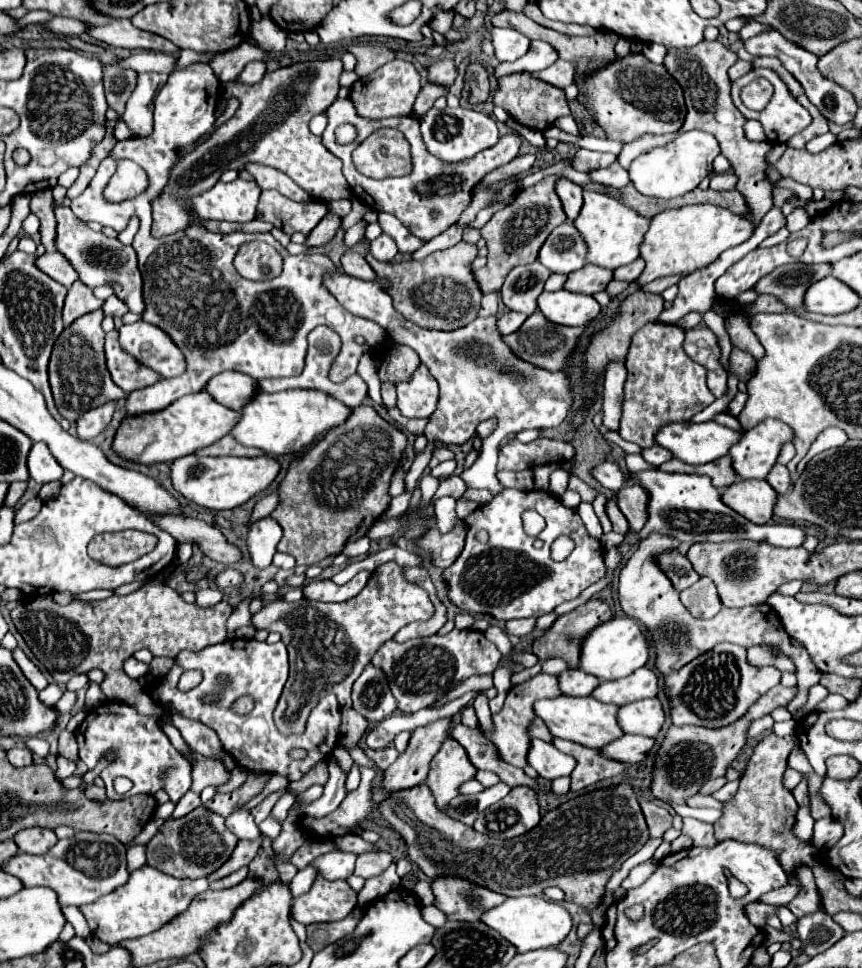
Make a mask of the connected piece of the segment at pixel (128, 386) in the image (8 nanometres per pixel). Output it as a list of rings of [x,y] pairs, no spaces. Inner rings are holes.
[[[112,330],[106,334],[106,360],[108,360],[108,370],[112,374],[112,380],[128,394],[138,388],[152,386],[162,380],[158,372],[152,368],[140,364],[134,356],[126,354],[120,344],[118,344],[118,330]],[[138,362],[138,366],[136,366]],[[138,368],[138,370],[136,370]]]

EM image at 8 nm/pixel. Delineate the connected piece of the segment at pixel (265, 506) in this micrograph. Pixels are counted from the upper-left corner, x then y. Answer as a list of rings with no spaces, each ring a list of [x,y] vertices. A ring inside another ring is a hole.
[[[272,492],[272,494],[268,494],[266,498],[262,498],[262,500],[256,504],[256,508],[254,508],[250,520],[254,522],[254,520],[258,520],[258,518],[268,516],[268,514],[276,508],[276,502],[278,502],[278,492]]]

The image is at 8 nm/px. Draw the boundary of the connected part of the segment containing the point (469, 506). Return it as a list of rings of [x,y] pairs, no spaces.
[[[460,497],[458,499],[458,502],[456,502],[456,514],[460,516],[460,518],[466,518],[474,508],[478,508],[478,504],[476,502],[469,501],[463,497]]]

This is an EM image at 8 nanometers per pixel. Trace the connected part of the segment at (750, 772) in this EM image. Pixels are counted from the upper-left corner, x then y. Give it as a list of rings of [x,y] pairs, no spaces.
[[[774,734],[766,736],[754,750],[744,776],[740,778],[740,788],[736,792],[736,796],[726,802],[724,806],[724,814],[722,818],[714,824],[716,830],[716,840],[740,840],[746,844],[758,844],[762,848],[768,850],[778,850],[782,856],[786,858],[778,858],[782,868],[788,874],[788,882],[794,884],[794,874],[800,866],[816,866],[820,864],[820,858],[816,854],[820,854],[818,848],[814,848],[810,842],[800,842],[792,830],[796,824],[796,810],[798,804],[792,796],[790,790],[786,790],[782,786],[782,776],[788,768],[788,756],[796,746],[796,736],[786,736],[786,738],[778,738]]]

